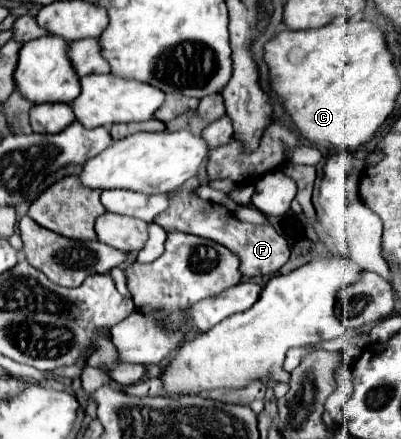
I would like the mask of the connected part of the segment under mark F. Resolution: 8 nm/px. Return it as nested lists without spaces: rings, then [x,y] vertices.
[[[190,179],[170,201],[170,207],[162,211],[154,221],[164,227],[166,233],[182,231],[192,233],[198,237],[214,239],[216,243],[222,243],[228,247],[234,255],[242,259],[242,277],[256,277],[256,275],[270,275],[276,273],[290,257],[288,241],[272,227],[272,225],[252,225],[246,221],[240,221],[236,215],[232,215],[226,207],[210,203],[200,199],[194,189],[198,187],[198,179]]]

